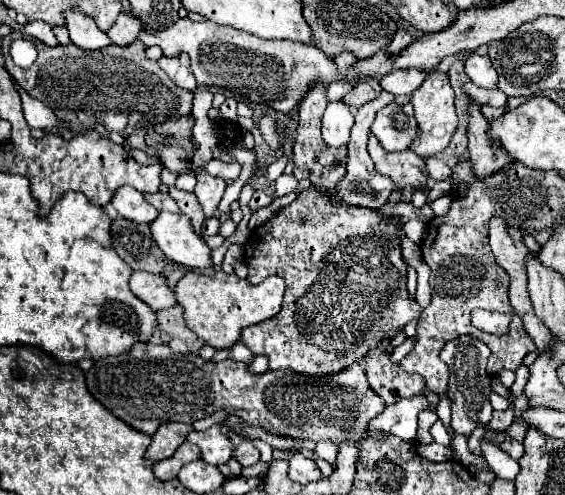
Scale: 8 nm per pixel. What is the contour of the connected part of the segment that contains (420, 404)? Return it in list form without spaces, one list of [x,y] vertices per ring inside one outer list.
[[[417,394],[411,398],[403,398],[391,406],[377,418],[369,422],[369,432],[377,436],[377,432],[387,432],[399,436],[403,440],[413,440],[417,430],[417,416],[423,410],[435,410],[427,396]]]

